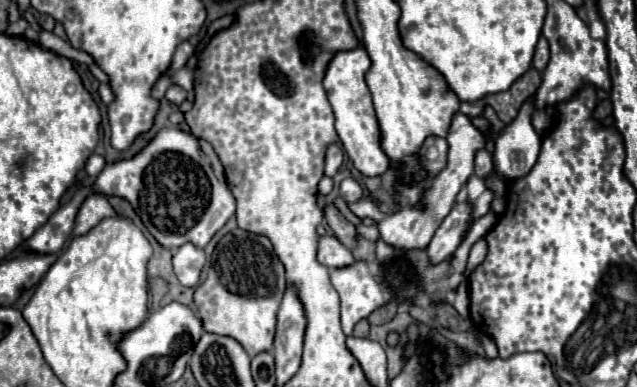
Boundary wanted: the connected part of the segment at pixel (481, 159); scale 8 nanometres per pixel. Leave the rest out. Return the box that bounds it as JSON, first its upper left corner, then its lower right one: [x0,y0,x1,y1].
[474,150,494,178]

